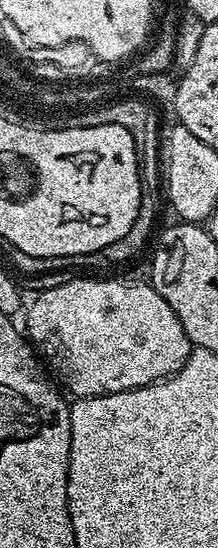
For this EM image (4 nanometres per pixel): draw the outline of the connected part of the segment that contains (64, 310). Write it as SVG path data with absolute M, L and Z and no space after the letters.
M89 278L53 284L45 287L45 292L28 308L27 339L41 357L45 356L47 367L60 375L59 383L65 389L68 387L76 398L125 392L165 380L182 370L194 347L186 338L186 330L182 330L182 322L178 322L174 310L166 306L166 298L162 298L151 283L127 284L124 280L112 279Z

